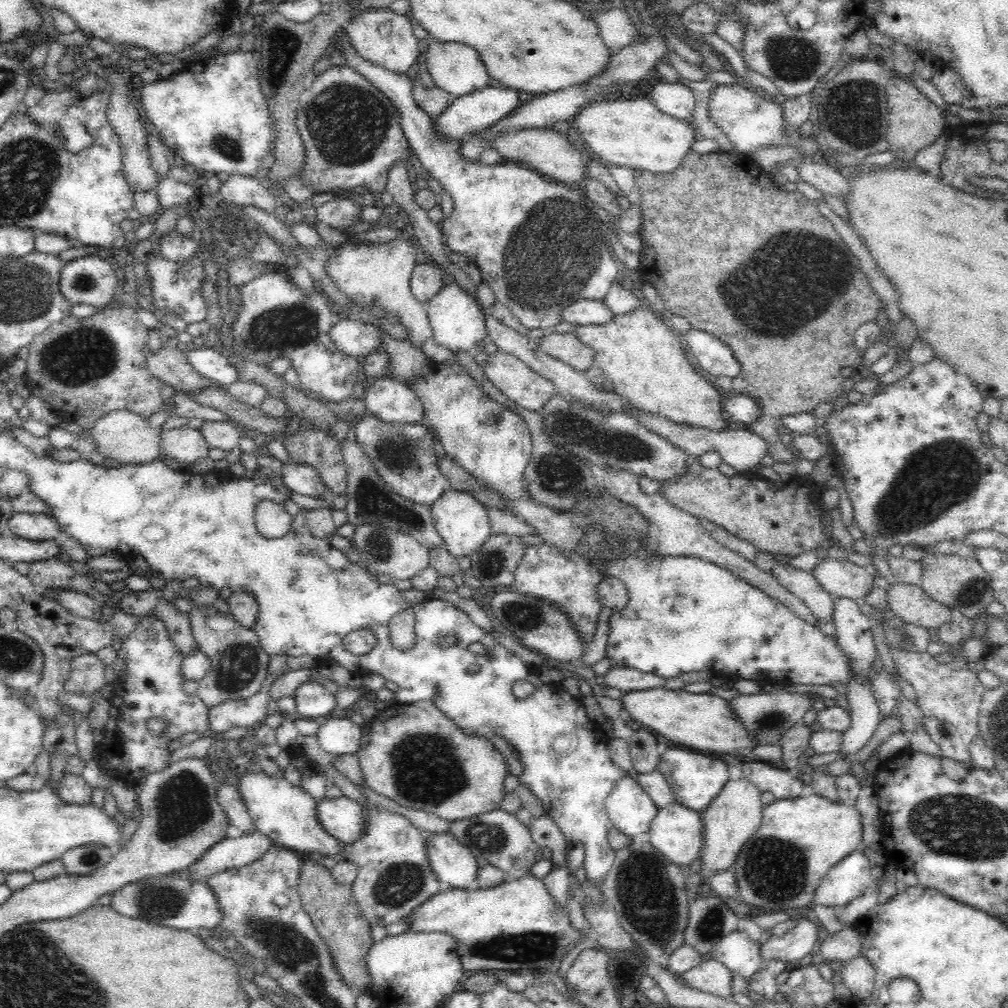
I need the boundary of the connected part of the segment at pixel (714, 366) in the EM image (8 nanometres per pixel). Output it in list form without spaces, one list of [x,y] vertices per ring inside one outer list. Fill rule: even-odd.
[[[691,329],[683,340],[696,356],[696,362],[702,370],[710,372],[712,376],[729,376],[731,379],[739,375],[740,363],[736,361],[730,347],[714,338],[714,335]]]

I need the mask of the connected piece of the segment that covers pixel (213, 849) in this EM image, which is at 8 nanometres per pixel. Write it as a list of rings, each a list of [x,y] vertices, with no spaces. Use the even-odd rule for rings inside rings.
[[[254,830],[237,838],[225,838],[214,843],[200,858],[185,869],[188,879],[206,881],[219,872],[237,869],[266,854],[273,840]]]

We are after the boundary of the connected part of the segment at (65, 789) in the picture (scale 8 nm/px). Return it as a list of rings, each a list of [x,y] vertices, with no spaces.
[[[64,772],[59,781],[54,782],[50,779],[40,782],[36,780],[36,783],[38,787],[52,785],[50,788],[52,788],[64,802],[70,804],[90,804],[92,800],[90,795],[92,794],[93,787],[89,783],[86,783],[86,780],[81,774]]]

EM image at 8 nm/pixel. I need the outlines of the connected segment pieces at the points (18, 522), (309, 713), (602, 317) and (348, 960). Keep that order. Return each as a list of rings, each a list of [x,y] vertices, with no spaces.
[[[18,512],[9,520],[12,535],[31,541],[58,540],[63,537],[57,521],[46,514]]]
[[[310,680],[293,693],[295,714],[298,718],[322,720],[328,718],[336,707],[336,697],[319,683]]]
[[[578,299],[560,310],[562,320],[575,325],[604,324],[615,314],[601,300]]]
[[[315,856],[311,860],[301,862],[297,888],[303,909],[310,916],[320,937],[328,944],[336,970],[344,976],[344,981],[354,992],[368,991],[370,978],[366,961],[368,950],[373,946],[370,933],[372,926],[356,904],[353,885],[336,882],[331,869],[320,864],[320,860]]]

